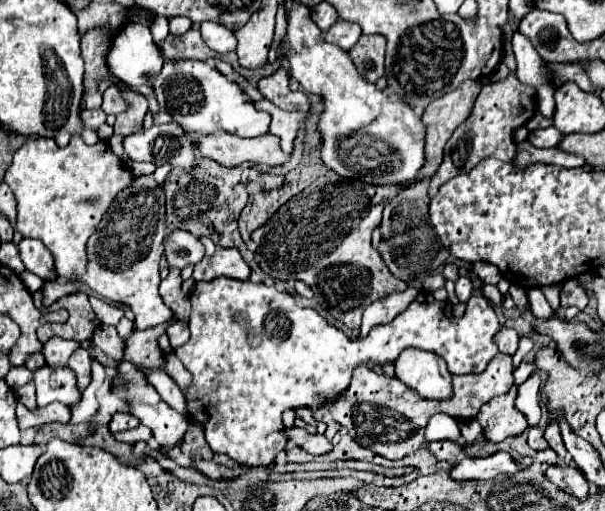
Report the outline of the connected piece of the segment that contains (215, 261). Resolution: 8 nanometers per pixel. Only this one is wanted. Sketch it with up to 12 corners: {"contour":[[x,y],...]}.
{"contour":[[217,246],[193,268],[195,282],[217,276],[247,280],[237,248]]}

